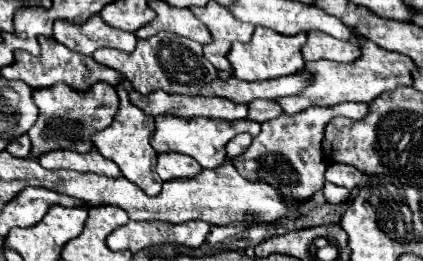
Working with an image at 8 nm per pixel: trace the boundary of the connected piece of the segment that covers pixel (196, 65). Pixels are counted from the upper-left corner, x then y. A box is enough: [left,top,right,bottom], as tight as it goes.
[94,32,218,96]

